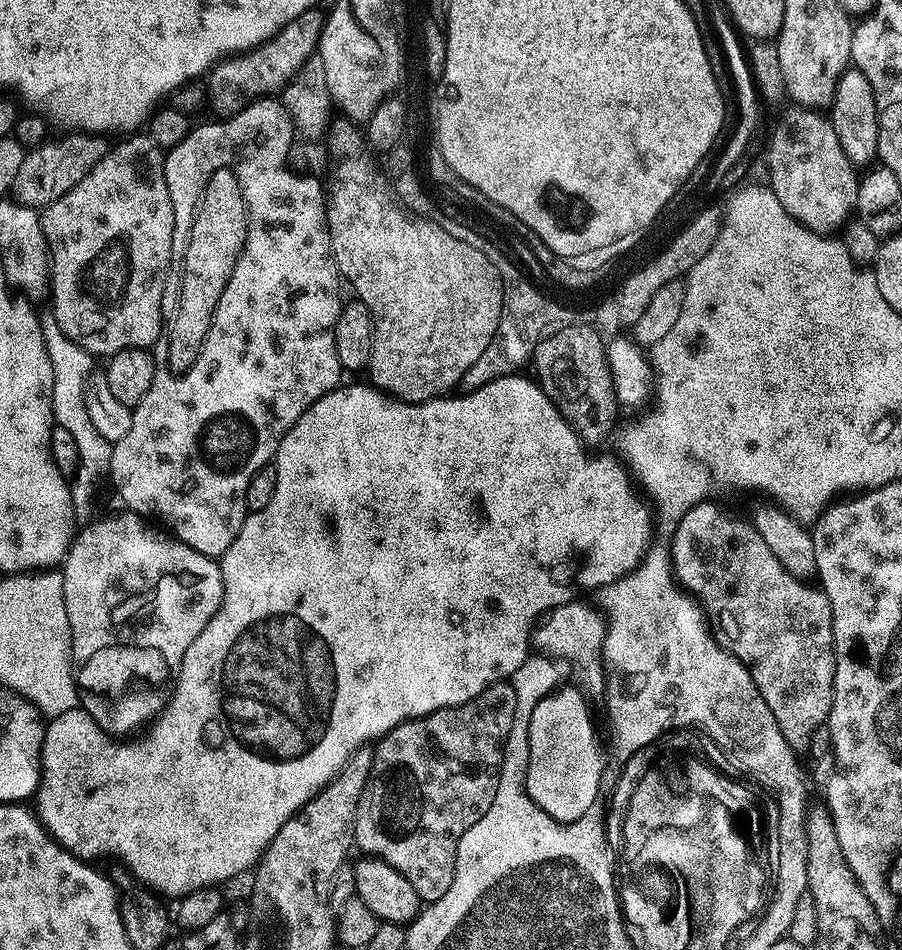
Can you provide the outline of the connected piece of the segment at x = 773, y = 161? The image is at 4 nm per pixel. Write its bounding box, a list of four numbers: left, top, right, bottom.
[768,107,860,234]

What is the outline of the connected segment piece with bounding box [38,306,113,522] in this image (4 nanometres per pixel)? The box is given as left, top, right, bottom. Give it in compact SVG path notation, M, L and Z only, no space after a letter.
M44 306L39 309L40 325L44 341L50 354L50 366L54 366L54 398L52 399L52 418L59 427L70 430L74 442L78 445L78 458L76 466L70 476L72 501L76 511L77 521L88 522L93 519L92 511L96 508L96 499L100 496L100 487L106 484L110 476L110 458L112 445L94 426L90 413L86 410L86 390L88 382L94 375L92 363L94 357L78 342L71 340L58 326L58 318L54 318L51 307Z

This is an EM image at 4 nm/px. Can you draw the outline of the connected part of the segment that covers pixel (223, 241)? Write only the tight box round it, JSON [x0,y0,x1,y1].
[166,168,248,374]

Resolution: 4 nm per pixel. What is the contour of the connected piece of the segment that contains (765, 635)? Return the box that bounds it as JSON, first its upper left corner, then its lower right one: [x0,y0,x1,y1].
[670,501,836,753]

